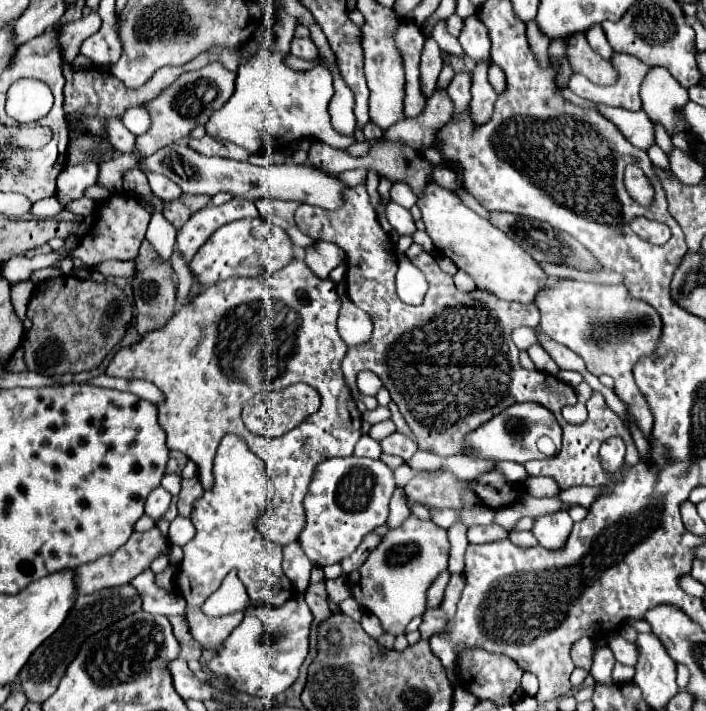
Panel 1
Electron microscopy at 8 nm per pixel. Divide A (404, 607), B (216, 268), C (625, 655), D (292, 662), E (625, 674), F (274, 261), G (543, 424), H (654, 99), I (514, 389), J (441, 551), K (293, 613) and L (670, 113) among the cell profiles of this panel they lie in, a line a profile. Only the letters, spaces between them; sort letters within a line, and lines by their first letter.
A J
B F
C
D K
E
G
H L
I

